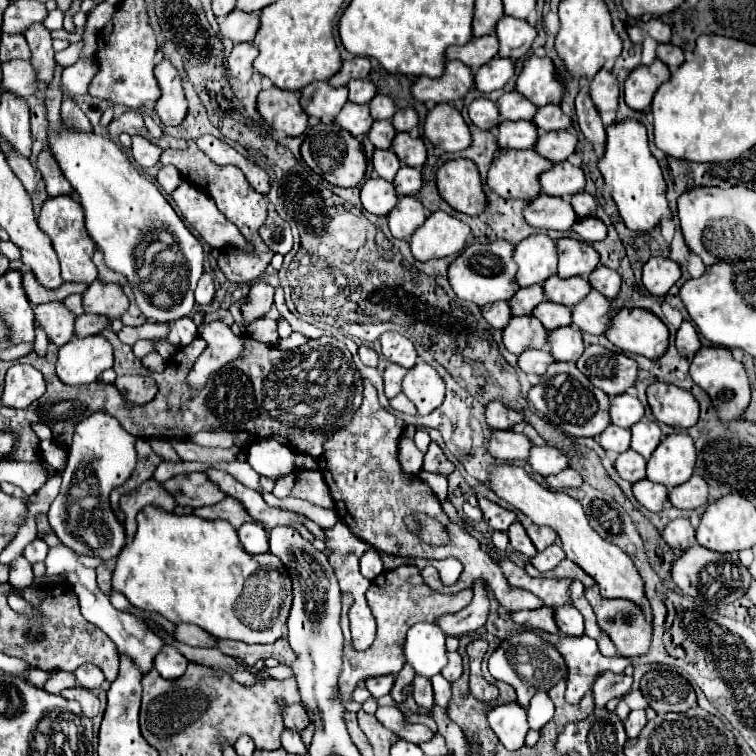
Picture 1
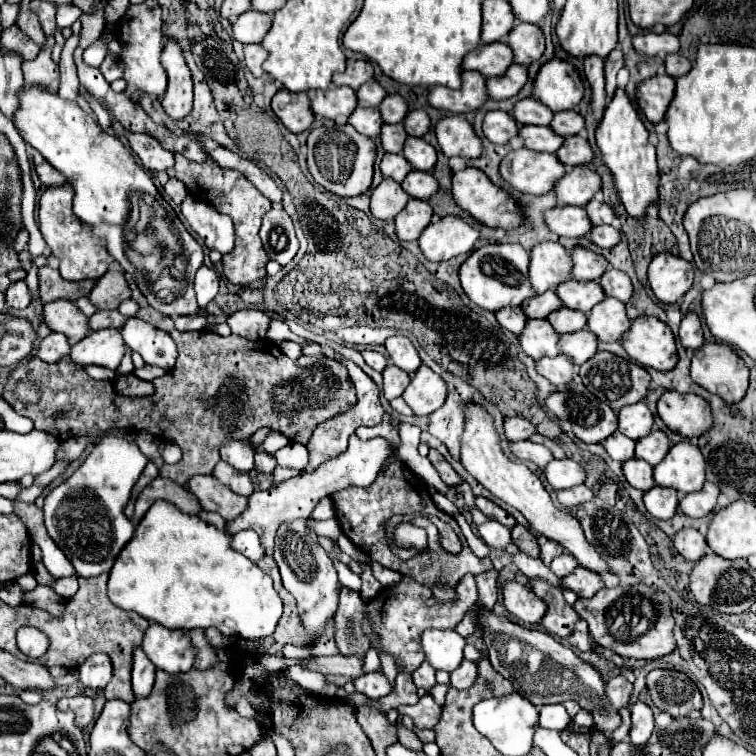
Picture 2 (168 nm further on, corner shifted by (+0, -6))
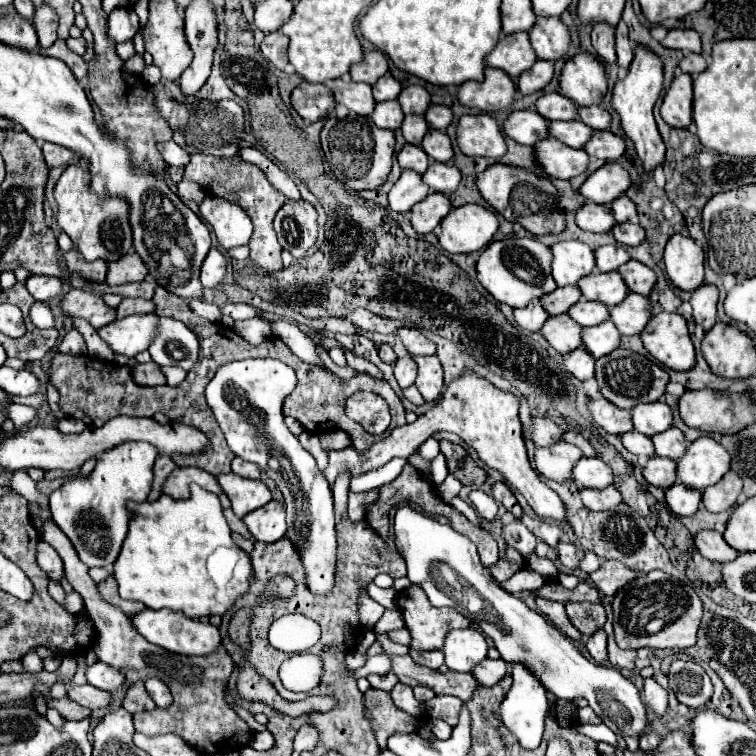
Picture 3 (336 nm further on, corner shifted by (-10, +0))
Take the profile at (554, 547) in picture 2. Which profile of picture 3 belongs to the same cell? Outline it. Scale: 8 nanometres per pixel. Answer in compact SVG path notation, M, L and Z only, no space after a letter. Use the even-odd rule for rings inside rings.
M560 542L558 544L558 554L560 554L560 562L570 570L578 568L578 562L584 558L584 550L580 546L570 544L570 542Z

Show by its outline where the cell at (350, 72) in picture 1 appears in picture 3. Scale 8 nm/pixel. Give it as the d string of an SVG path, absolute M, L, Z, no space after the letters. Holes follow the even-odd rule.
M378 50L368 52L362 62L358 62L350 68L350 76L354 82L366 82L370 86L376 84L378 78L382 78L386 72L388 72L388 60Z

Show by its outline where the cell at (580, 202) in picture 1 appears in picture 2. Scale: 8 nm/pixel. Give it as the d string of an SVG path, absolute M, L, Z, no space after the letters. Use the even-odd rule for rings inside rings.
M590 200L590 202L584 206L584 210L588 212L588 218L590 218L590 222L592 222L594 226L598 226L598 224L612 224L612 220L614 220L612 208L610 208L608 204L604 204L604 202Z

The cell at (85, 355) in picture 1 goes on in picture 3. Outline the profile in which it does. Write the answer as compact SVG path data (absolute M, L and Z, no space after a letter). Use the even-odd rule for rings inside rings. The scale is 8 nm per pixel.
M132 314L98 328L98 334L110 344L116 354L134 358L138 352L148 350L148 346L156 338L156 326L156 314Z

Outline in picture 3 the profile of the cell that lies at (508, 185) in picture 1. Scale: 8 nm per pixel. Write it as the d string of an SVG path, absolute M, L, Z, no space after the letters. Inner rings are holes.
M546 138L536 142L536 160L548 178L570 180L588 170L590 156L584 150L576 150L566 146L556 138Z

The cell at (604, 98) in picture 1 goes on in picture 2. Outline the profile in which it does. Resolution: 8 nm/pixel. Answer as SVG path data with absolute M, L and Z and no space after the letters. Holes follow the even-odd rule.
M620 46L614 48L608 58L604 60L604 76L606 76L606 98L610 100L616 92L616 74L618 70L624 66L624 60L622 60L622 50Z

